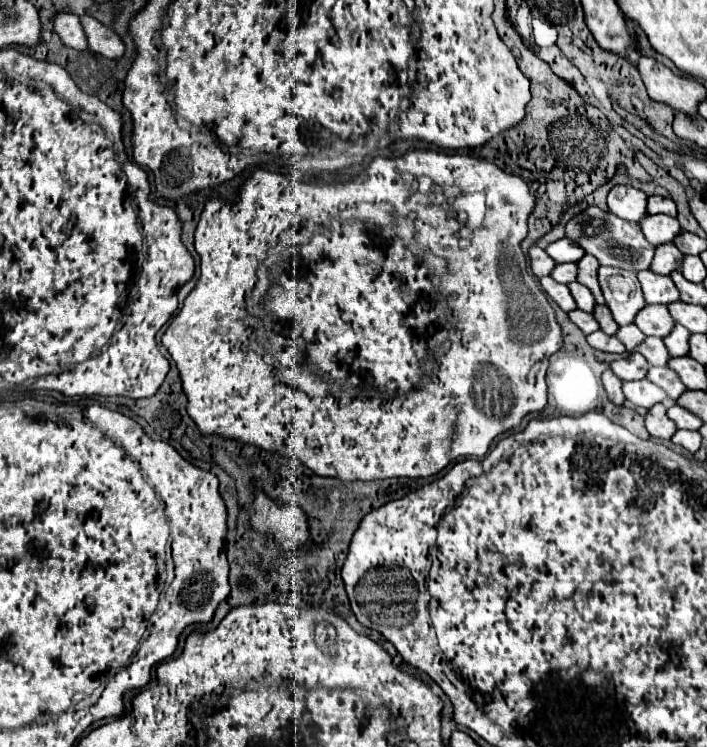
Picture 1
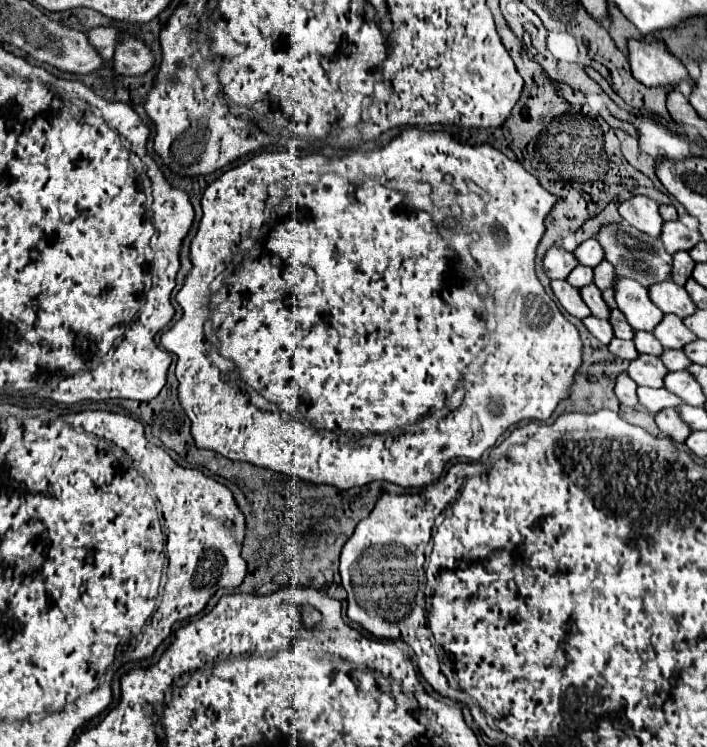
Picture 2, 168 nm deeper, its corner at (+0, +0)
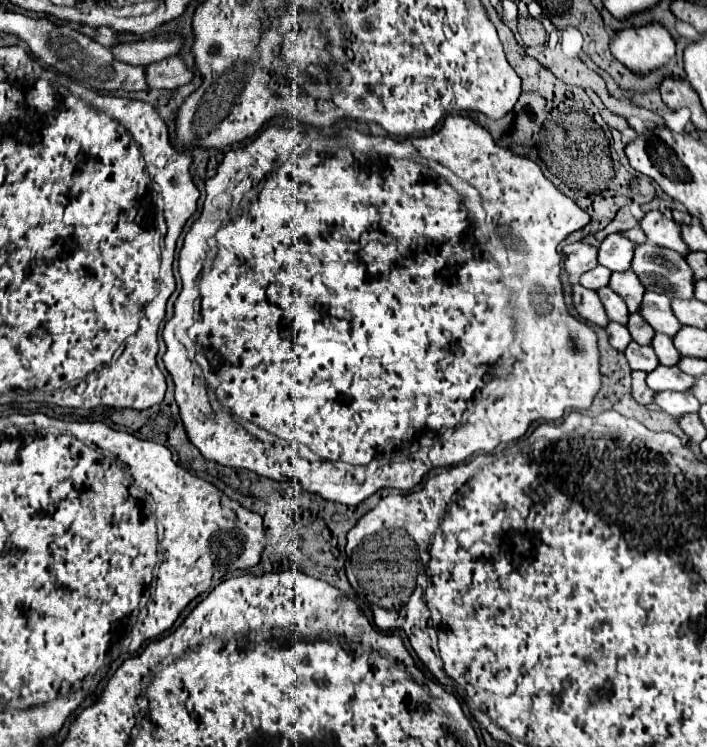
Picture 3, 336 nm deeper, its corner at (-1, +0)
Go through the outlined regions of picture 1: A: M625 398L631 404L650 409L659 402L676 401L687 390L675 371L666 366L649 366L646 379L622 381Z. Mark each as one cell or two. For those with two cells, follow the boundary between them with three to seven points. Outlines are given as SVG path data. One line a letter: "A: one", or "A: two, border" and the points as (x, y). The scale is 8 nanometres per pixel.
A: two, border (646, 379), (656, 384), (668, 398)

